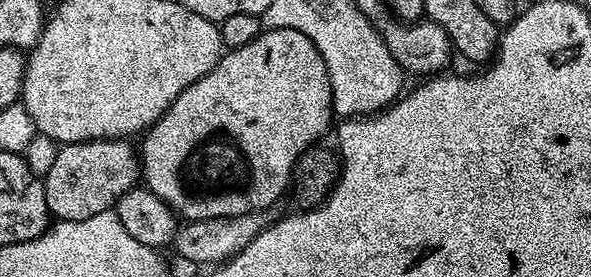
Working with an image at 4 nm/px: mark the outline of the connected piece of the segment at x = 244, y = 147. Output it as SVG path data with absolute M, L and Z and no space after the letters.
M269 27L261 30L261 33L253 43L242 45L233 51L225 50L219 61L194 85L186 88L180 96L168 107L168 112L148 128L143 136L144 144L139 144L138 154L142 164L142 179L149 191L153 191L162 201L166 201L172 206L177 216L188 221L198 219L229 219L244 215L253 209L268 209L272 202L280 194L287 192L290 187L290 180L294 175L294 168L300 156L313 146L324 135L324 130L328 127L328 122L334 119L332 110L332 90L330 89L330 77L326 65L322 61L322 53L306 37L306 33L298 33L298 29L274 29Z

